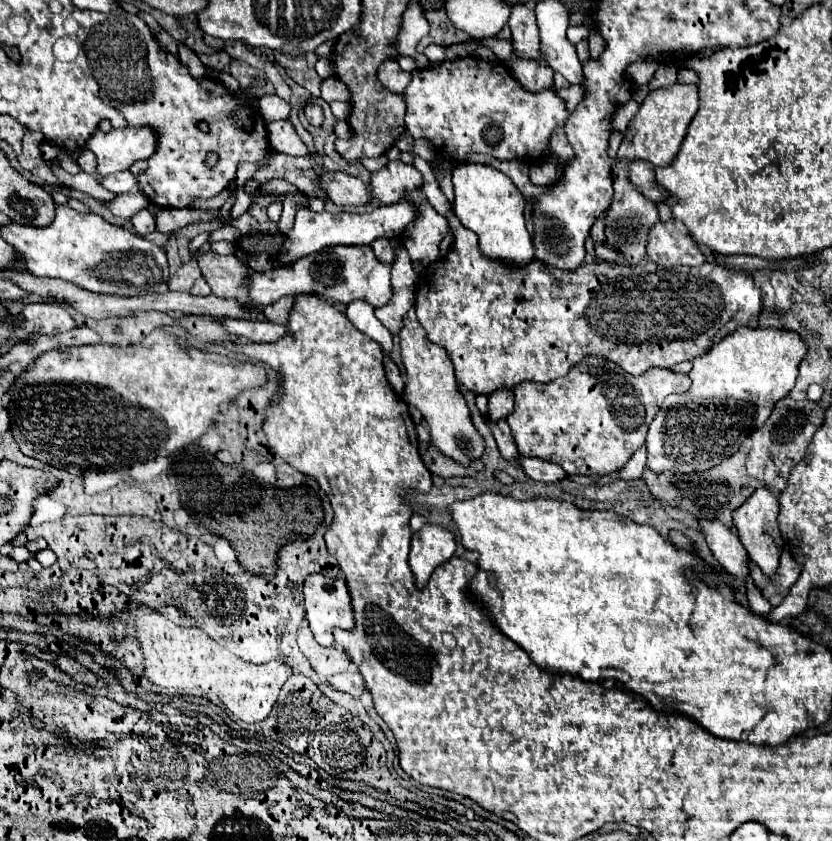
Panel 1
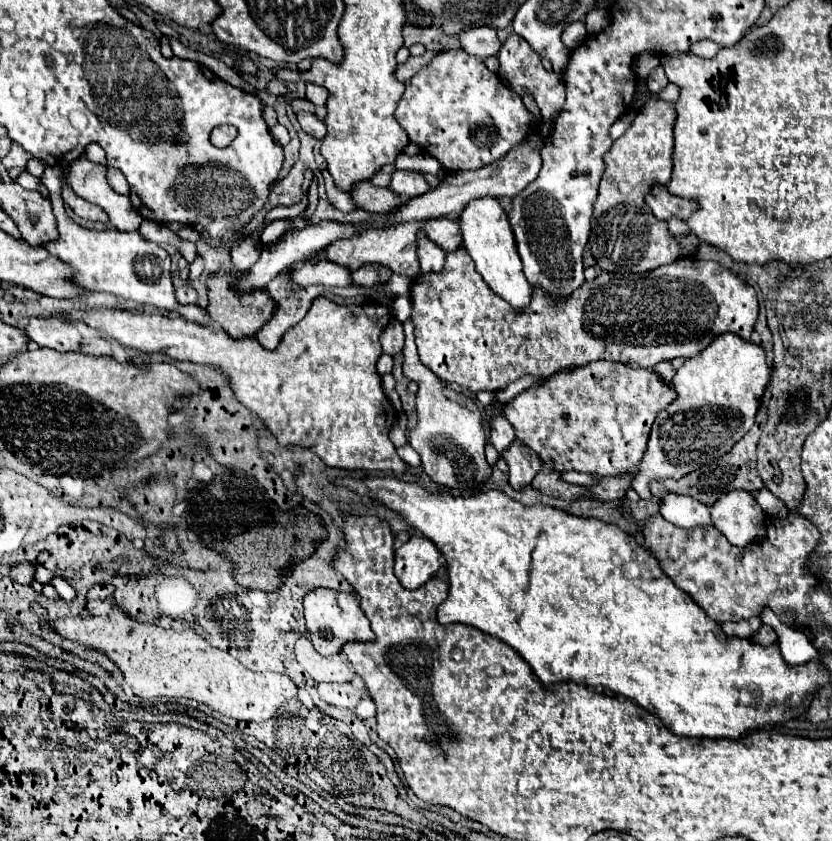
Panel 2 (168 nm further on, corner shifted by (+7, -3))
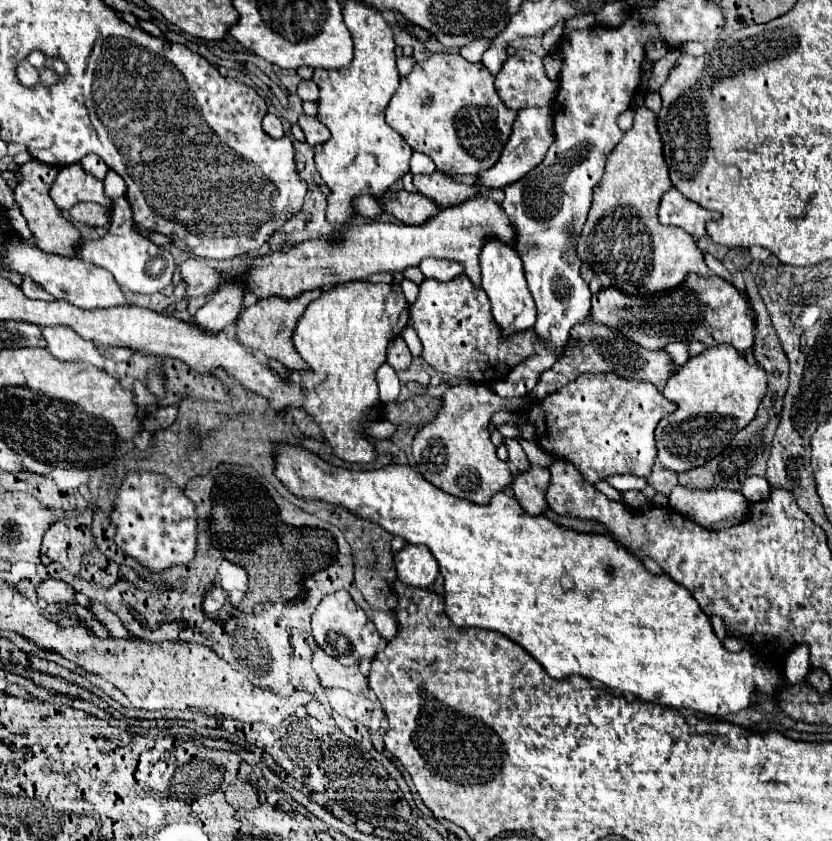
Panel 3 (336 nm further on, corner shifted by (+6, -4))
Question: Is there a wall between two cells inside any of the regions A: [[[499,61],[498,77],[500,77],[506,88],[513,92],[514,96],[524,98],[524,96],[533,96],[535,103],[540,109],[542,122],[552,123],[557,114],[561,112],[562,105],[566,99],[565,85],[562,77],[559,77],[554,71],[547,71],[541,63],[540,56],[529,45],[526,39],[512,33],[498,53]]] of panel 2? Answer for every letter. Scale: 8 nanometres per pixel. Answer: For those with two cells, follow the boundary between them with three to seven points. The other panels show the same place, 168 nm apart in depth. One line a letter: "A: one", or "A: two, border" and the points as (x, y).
A: one

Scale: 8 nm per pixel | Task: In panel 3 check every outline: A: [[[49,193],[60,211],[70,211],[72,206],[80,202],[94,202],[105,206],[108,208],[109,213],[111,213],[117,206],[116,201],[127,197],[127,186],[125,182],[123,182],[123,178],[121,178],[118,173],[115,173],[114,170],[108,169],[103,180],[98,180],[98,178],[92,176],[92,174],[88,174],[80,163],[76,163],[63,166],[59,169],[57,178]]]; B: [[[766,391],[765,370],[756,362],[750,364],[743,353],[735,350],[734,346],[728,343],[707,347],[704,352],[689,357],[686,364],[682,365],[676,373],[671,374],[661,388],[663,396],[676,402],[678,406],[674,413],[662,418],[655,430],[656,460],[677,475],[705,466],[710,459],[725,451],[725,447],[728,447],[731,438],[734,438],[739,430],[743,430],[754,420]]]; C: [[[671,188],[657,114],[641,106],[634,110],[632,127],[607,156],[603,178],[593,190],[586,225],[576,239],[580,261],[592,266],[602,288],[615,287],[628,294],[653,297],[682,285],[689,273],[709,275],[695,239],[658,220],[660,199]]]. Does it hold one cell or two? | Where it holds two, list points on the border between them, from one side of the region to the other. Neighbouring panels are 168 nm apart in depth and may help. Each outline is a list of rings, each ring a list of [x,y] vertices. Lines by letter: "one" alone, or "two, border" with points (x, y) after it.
A: two, border (103, 180), (102, 186), (105, 194), (116, 200)
B: one
C: one

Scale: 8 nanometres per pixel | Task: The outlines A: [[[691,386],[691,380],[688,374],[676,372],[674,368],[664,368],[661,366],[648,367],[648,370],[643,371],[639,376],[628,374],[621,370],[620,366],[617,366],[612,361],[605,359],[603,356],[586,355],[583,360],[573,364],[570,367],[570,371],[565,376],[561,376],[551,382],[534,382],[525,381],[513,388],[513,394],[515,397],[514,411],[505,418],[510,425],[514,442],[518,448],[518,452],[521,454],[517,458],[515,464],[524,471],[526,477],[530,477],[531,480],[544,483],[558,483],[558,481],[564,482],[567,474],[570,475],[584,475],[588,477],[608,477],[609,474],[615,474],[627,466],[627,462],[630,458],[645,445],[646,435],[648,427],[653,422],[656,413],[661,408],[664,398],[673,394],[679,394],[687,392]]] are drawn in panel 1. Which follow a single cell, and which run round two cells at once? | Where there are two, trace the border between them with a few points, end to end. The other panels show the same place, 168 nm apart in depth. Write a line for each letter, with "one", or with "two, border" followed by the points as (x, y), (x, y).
A: two, border (521, 456), (533, 456), (545, 461), (551, 461), (566, 475)

